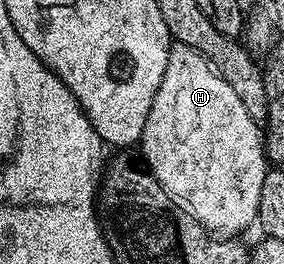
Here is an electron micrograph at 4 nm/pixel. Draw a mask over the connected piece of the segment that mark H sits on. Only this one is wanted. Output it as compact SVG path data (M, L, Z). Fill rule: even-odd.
M186 43L170 46L167 73L159 81L159 93L151 101L147 125L139 150L144 166L159 181L159 185L192 219L198 219L205 230L221 237L233 237L244 227L254 226L259 209L259 192L263 190L263 177L267 170L267 156L263 146L263 131L251 113L239 101L235 89L195 49Z

